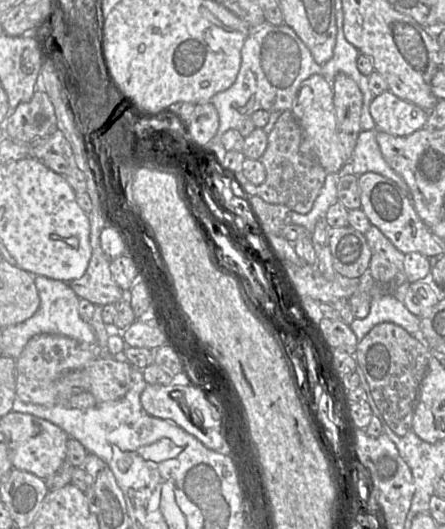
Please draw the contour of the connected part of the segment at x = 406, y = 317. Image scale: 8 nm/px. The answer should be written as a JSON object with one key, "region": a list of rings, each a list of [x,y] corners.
{"region":[[[374,292],[369,314],[363,319],[355,318],[349,326],[355,333],[359,343],[375,325],[383,322],[394,323],[412,335],[420,334],[420,318],[412,314],[404,305],[399,294],[394,292]]]}

